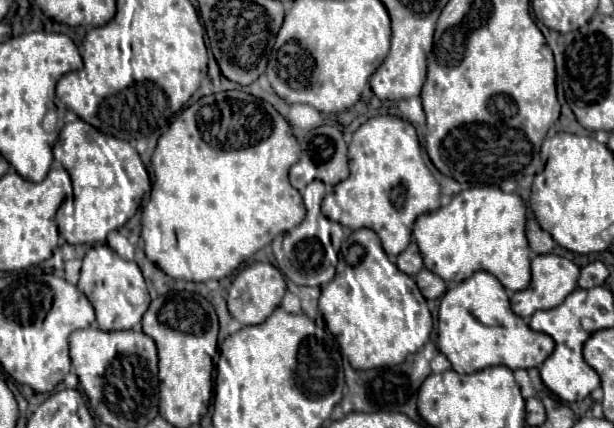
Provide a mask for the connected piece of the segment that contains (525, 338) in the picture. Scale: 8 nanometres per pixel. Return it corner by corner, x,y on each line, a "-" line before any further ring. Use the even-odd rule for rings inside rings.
478,271
450,289
440,301
438,349
448,357
456,373
474,373
492,365
504,365
514,371
540,367
554,351
554,339
532,331
522,317
512,313
502,283
494,275

